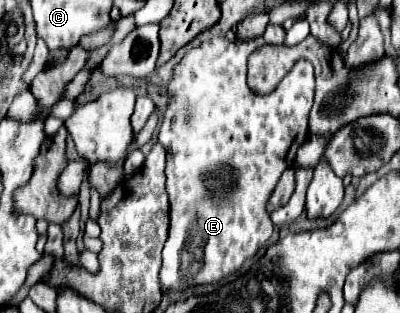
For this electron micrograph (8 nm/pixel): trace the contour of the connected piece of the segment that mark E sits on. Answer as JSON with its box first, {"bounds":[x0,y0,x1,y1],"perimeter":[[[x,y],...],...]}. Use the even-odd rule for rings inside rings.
{"bounds":[158,25,314,293],"perimeter":[[[268,25],[266,33],[262,37],[256,37],[252,41],[226,41],[222,37],[212,37],[212,39],[206,39],[200,47],[196,49],[190,49],[182,61],[174,67],[174,75],[166,87],[166,93],[168,93],[168,107],[164,111],[164,119],[160,123],[160,131],[158,131],[158,143],[164,145],[166,151],[166,191],[170,195],[170,235],[168,235],[168,241],[162,249],[162,271],[160,271],[160,281],[162,281],[162,291],[164,293],[178,293],[178,291],[184,291],[188,287],[194,287],[194,285],[202,285],[202,283],[218,283],[220,279],[232,275],[234,271],[238,271],[242,267],[242,263],[250,257],[254,257],[258,253],[258,249],[270,239],[272,231],[274,231],[274,225],[268,217],[268,211],[266,211],[266,203],[280,179],[280,175],[290,167],[288,163],[294,163],[294,153],[296,149],[308,139],[308,113],[312,109],[312,99],[314,99],[314,69],[308,61],[300,61],[296,63],[290,73],[284,77],[282,83],[278,83],[278,87],[268,93],[268,95],[258,95],[254,93],[248,85],[246,85],[246,61],[248,61],[248,55],[256,49],[256,47],[262,47],[266,43],[282,43],[284,39],[284,27],[280,25]],[[222,169],[228,169],[228,177],[224,177],[224,187],[230,187],[230,189],[222,189],[220,195],[212,195],[210,189],[206,189],[202,177],[220,177]]]}

